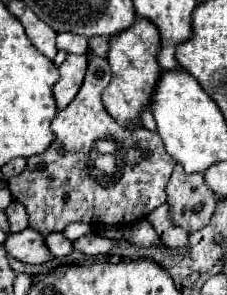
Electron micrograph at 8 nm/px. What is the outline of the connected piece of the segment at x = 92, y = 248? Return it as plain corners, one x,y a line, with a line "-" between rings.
87,234
87,236
81,236
79,240
73,240
73,250
79,250
89,256
97,256
97,254
107,254
115,244
117,242
103,238
99,234

